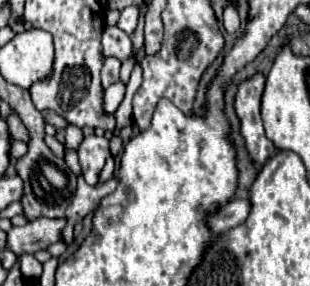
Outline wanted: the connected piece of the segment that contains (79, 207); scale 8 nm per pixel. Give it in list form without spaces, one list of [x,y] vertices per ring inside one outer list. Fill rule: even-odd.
[[[82,174],[78,176],[78,188],[76,188],[74,200],[72,200],[70,208],[66,210],[68,226],[63,230],[63,238],[66,244],[72,244],[74,241],[74,224],[82,222],[82,218],[84,218],[88,212],[92,212],[104,196],[112,194],[112,192],[116,190],[118,182],[120,182],[120,180],[118,180],[118,176],[114,176],[114,178],[112,178],[112,180],[108,180],[106,184],[90,186],[90,184],[86,184],[86,180],[82,178]]]

